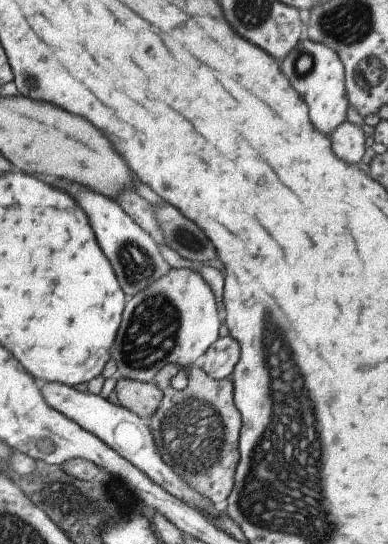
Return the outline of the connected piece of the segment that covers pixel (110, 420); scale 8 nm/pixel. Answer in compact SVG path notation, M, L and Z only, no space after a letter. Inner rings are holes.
M45 381L39 383L40 392L46 404L50 405L50 408L54 408L56 412L60 412L62 416L66 416L68 420L76 422L78 426L95 434L102 442L108 444L112 450L118 452L122 458L126 458L126 460L132 462L136 468L140 468L140 470L144 471L144 474L147 474L153 483L156 482L156 484L162 486L166 492L169 492L172 496L176 496L178 500L182 500L182 502L190 505L201 515L204 514L207 519L220 518L220 516L222 516L222 512L214 506L214 503L209 498L202 496L202 494L196 492L194 488L190 488L190 486L160 458L160 455L156 451L152 433L137 414L126 410L126 408L122 408L119 404L112 404L108 399L102 398L100 394L98 394L98 396L94 395L85 388L71 387L59 382Z

